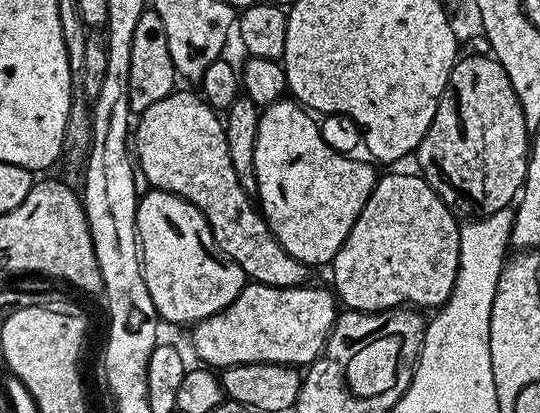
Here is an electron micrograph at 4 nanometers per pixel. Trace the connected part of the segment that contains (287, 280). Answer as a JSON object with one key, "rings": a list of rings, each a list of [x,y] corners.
{"rings":[[[175,91],[160,99],[160,103],[152,103],[152,107],[145,109],[137,118],[132,137],[136,142],[136,165],[144,181],[146,176],[147,186],[183,197],[188,203],[195,205],[206,216],[206,222],[210,224],[210,230],[222,254],[235,261],[251,282],[281,289],[307,284],[306,264],[284,251],[284,247],[268,227],[266,218],[256,208],[251,194],[245,193],[240,187],[240,179],[236,179],[236,171],[232,171],[232,159],[228,159],[223,118],[201,95],[197,92]]]}

